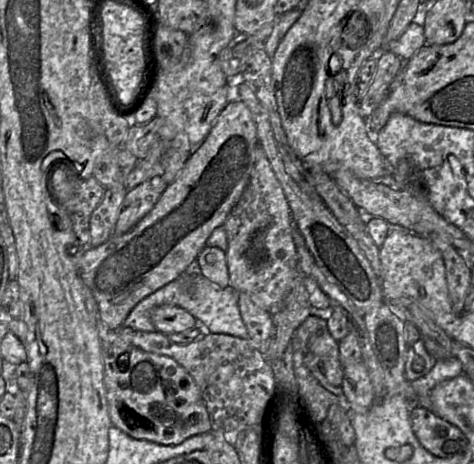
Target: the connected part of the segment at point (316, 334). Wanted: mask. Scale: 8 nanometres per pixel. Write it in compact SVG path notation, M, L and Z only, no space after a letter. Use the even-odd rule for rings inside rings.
M309 316L298 330L306 367L331 394L343 397L343 366L338 342L331 336L327 320Z

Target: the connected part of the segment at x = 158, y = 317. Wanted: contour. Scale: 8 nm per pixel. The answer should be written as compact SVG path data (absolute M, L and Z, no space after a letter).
M161 305L150 313L156 331L169 335L180 333L197 326L197 320L185 309L175 305Z

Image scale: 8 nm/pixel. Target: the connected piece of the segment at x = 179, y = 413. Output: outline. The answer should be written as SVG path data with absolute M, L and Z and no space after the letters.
M102 347L104 385L112 426L129 437L173 446L212 430L199 387L174 359L136 347Z

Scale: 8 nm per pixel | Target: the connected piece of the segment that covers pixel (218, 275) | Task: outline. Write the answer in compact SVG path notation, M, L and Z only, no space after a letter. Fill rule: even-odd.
M205 246L197 256L200 274L221 288L230 286L229 271L225 251L218 247Z

